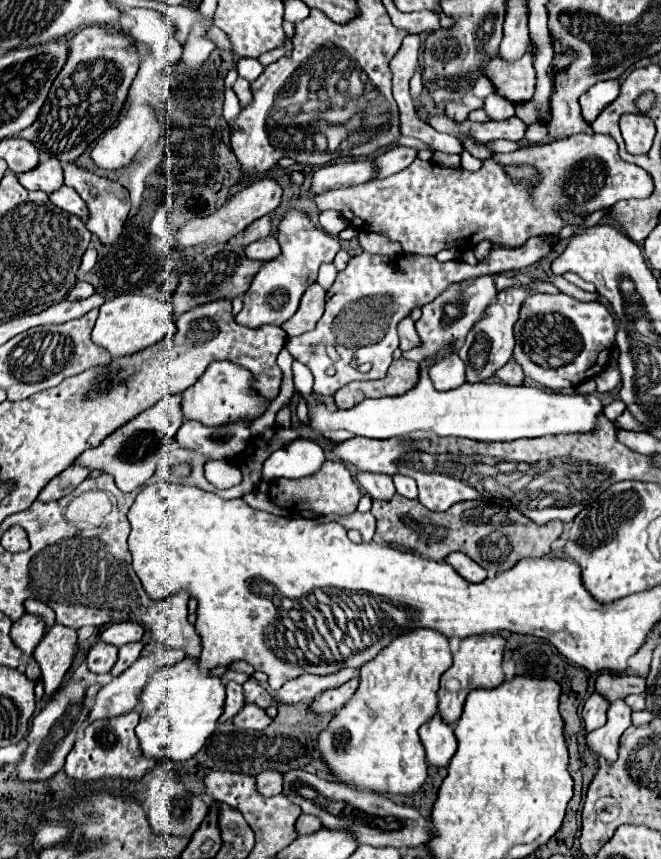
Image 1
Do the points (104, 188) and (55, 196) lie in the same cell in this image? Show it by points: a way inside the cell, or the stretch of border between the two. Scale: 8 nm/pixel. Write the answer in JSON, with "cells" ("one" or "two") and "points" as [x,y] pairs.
{"cells":"two","points":[[64,184],[73,187],[78,192],[78,195],[80,195],[80,197],[86,202],[88,208],[88,219],[86,219],[86,221],[83,222]]}

